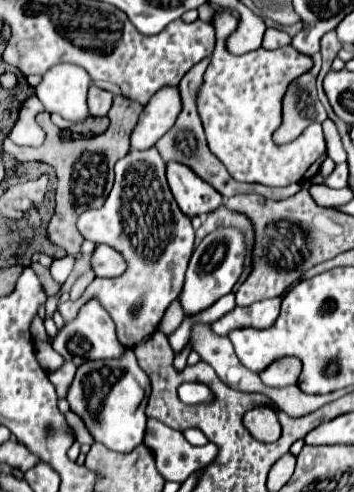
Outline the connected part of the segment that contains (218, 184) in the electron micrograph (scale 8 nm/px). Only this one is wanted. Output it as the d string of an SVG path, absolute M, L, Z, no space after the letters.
M184 76L180 80L180 94L182 94L182 112L176 120L176 124L156 142L156 148L160 150L160 156L164 158L164 162L180 162L188 168L192 168L204 182L208 182L212 188L216 188L224 198L230 198L234 194L260 194L264 198L270 198L270 200L284 200L292 194L296 194L296 190L300 190L300 184L292 184L292 186L286 186L286 188L268 188L264 184L248 184L248 182L238 182L230 176L230 172L226 170L226 166L210 152L208 148L208 142L206 142L206 136L204 136L204 130L202 130L202 122L200 122L200 116L196 112L196 102L192 102L192 88L198 88L198 86L190 86L190 76Z

